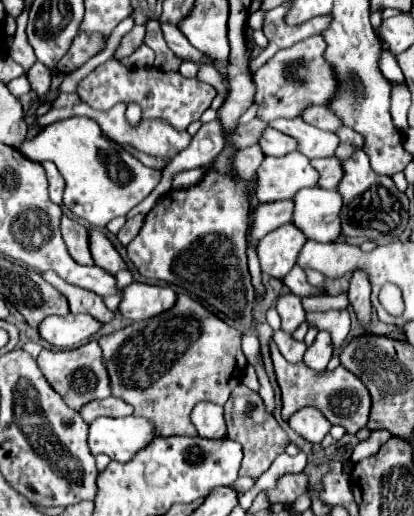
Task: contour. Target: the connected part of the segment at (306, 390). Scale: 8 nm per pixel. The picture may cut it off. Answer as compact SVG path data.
M274 341L270 345L270 353L272 353L272 361L274 361L274 371L276 371L276 377L278 377L278 385L282 389L282 403L284 403L282 417L286 421L298 409L302 409L306 405L312 405L312 407L318 407L332 425L342 425L346 429L346 433L350 433L350 435L354 435L362 427L366 427L368 413L370 413L370 407L372 407L372 399L370 399L368 389L362 385L362 381L354 373L350 373L342 365L336 367L332 373L326 373L326 371L316 373L310 367L306 367L304 363L290 365L280 355L280 351L278 351L278 347L276 347Z

